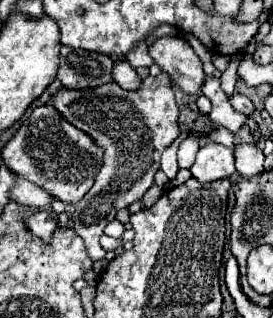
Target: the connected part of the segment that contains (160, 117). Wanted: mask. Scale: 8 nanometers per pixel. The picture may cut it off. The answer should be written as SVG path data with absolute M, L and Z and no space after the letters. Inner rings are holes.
M165 72L145 78L137 90L125 90L117 82L109 82L93 90L59 88L51 96L51 106L73 126L87 132L105 150L105 162L95 184L85 198L77 202L71 216L75 234L83 238L87 254L95 262L105 256L99 236L103 234L107 222L113 220L121 208L129 208L135 200L141 200L153 186L153 176L159 170L163 150L181 134L177 122L179 108L173 96L171 80Z

